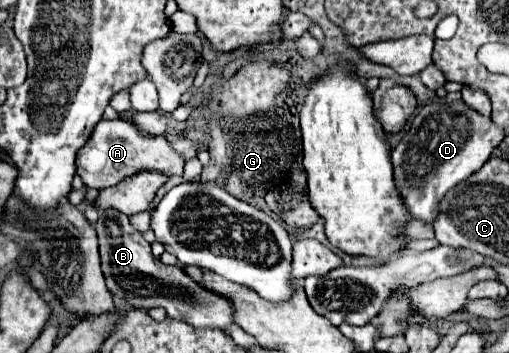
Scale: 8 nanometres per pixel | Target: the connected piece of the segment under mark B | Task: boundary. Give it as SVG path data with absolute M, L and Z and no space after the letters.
M106 209L96 223L96 231L100 241L102 273L106 277L106 287L114 297L124 299L136 309L148 311L152 307L164 307L168 317L180 319L192 327L226 331L230 325L236 325L230 299L196 283L182 267L162 265L160 259L154 259L150 243L138 229L132 227L128 215L122 215L114 209Z

